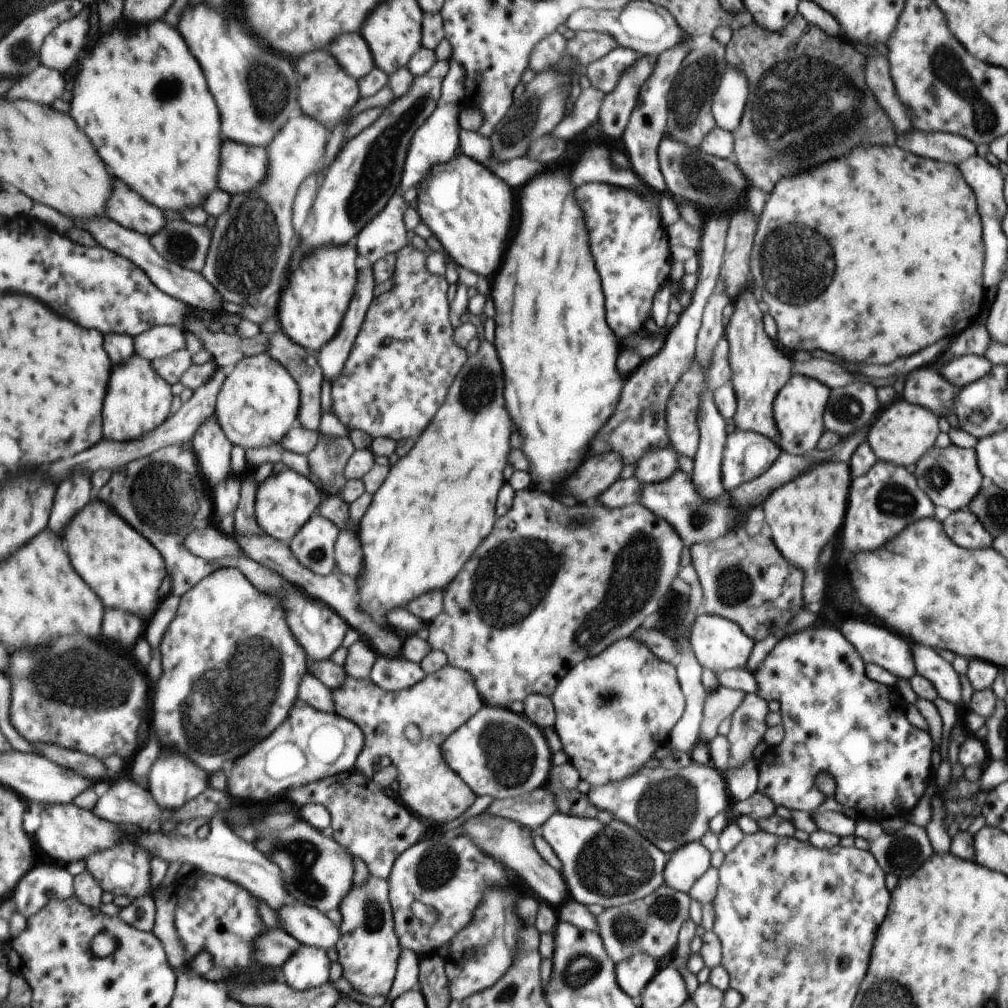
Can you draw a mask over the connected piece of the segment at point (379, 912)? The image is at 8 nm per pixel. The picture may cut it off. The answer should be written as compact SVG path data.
M367 875L363 886L352 886L338 910L341 922L336 949L344 968L344 978L363 996L387 996L401 950L388 902L388 879Z

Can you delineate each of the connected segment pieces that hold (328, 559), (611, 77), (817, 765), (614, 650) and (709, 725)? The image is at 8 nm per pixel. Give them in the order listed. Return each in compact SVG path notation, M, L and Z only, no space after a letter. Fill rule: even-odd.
M315 513L289 542L293 554L310 571L327 576L337 569L336 544L340 528L321 513Z
M617 46L599 61L593 61L585 66L583 74L591 87L603 94L611 93L616 88L618 79L642 56L645 55L632 48Z
M813 626L813 628L807 627L797 633L780 636L775 646L751 673L757 685L754 694L764 699L776 700L780 708L780 724L784 730L783 738L778 745L766 751L765 756L757 761L756 768L758 770L756 790L765 794L776 807L782 806L790 811L800 810L808 813L817 808L825 800L825 796L813 785L815 775L819 772L825 772L833 778L835 790L832 797L842 806L843 811L874 823L879 823L886 817L897 816L901 812L909 812L919 802L919 798L925 794L927 784L929 784L929 772L931 772L931 738L929 738L929 733L921 732L909 724L905 718L905 710L903 710L901 702L891 702L891 698L887 696L887 685L881 686L865 676L860 655L857 654L852 643L840 633L840 629L831 628L831 626L817 626L817 628Z
M629 637L613 642L609 650L584 658L573 666L549 697L554 708L551 728L561 742L561 750L568 756L567 762L577 769L579 780L585 780L590 786L620 781L643 767L655 744L667 742L667 734L671 734L673 725L683 716L686 703L676 667L658 659L647 646Z
M718 686L715 690L706 691L702 706L702 717L699 725L698 742L706 746L719 734L719 724L737 708L745 693Z

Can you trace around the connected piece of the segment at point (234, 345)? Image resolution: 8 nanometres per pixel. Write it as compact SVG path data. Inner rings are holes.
M189 313L184 327L201 339L204 348L213 356L214 362L226 369L232 369L241 359L267 353L270 349L270 336L259 333L255 338L244 339L236 333L214 333L197 315Z

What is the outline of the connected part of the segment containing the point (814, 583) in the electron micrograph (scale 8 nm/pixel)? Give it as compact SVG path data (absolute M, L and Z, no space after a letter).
M843 461L817 463L779 488L773 489L760 504L764 514L763 522L773 526L773 544L779 554L785 554L785 558L789 558L793 566L801 566L801 570L805 570L805 576L809 574L809 578L805 578L803 590L804 608L813 602L821 603L825 596L824 568L819 568L817 556L843 522L845 498L848 498L847 490L851 490L849 469L850 466Z

